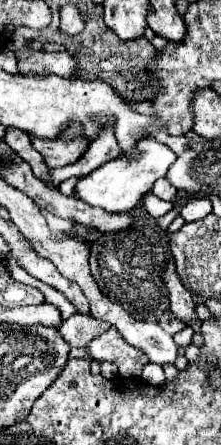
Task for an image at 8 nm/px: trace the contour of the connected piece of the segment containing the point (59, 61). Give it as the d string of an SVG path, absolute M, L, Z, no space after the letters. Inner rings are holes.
M32 51L30 57L22 63L18 63L18 69L22 75L58 75L64 79L76 79L76 61L70 57L70 53L48 53L48 51Z

